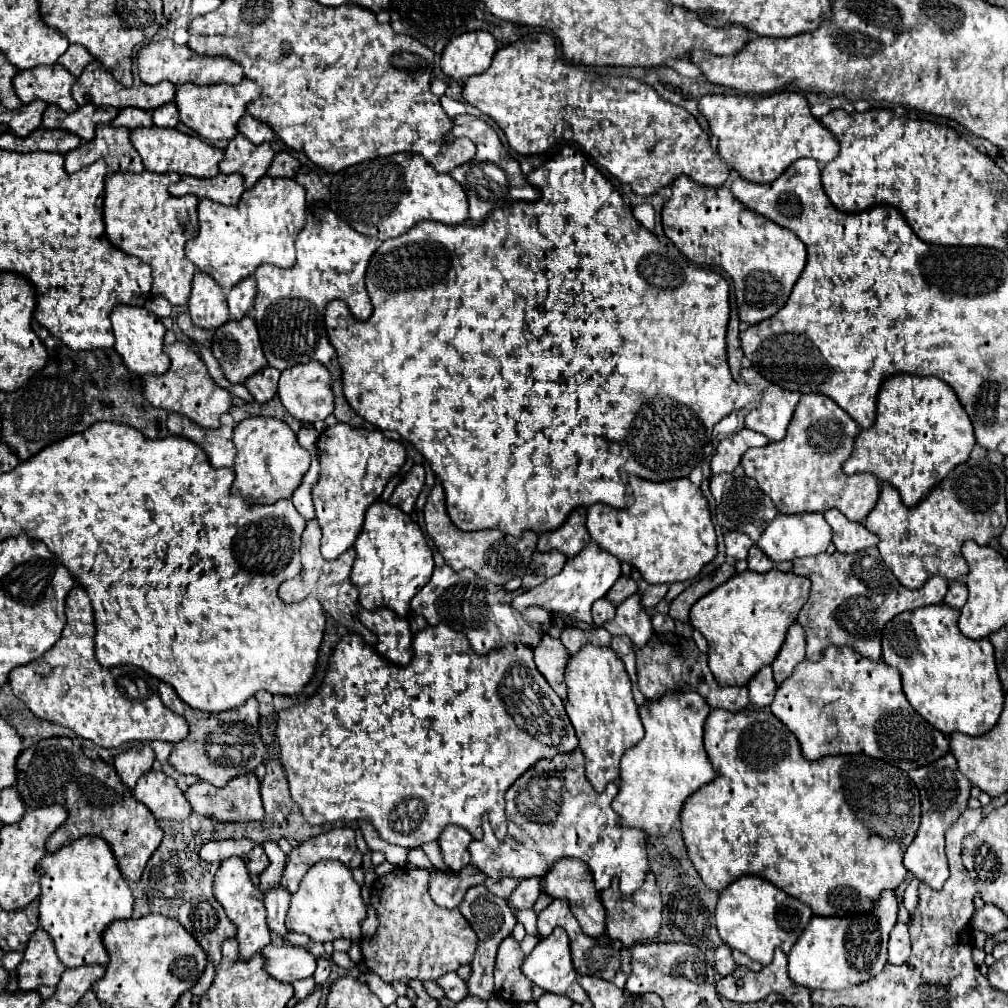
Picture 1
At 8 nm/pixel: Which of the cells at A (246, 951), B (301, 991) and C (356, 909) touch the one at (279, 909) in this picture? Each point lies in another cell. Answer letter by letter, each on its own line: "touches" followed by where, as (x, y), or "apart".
A: touches (265, 915)
B: apart
C: touches (286, 914)

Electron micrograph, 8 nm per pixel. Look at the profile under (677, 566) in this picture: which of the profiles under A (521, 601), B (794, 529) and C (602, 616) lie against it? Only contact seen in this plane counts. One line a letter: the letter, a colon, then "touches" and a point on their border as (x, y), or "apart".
A: touches (606, 550)
B: apart
C: apart

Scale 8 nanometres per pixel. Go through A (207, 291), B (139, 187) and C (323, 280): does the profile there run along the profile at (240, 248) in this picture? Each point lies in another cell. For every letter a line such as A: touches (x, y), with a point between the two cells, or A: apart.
A: touches (213, 278)
B: touches (193, 237)
C: touches (294, 249)

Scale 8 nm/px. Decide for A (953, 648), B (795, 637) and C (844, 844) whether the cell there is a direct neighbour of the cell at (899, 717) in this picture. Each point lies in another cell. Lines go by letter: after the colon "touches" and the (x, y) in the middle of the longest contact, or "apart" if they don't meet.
A: touches (908, 700)
B: touches (792, 671)
C: touches (831, 755)

